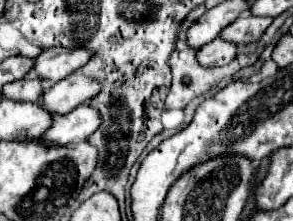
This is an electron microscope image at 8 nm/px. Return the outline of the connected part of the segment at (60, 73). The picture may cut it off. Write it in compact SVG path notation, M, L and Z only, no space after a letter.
M49 47L33 59L33 73L37 77L43 77L45 81L61 81L67 75L75 73L79 67L83 67L91 55L93 53L87 49Z

